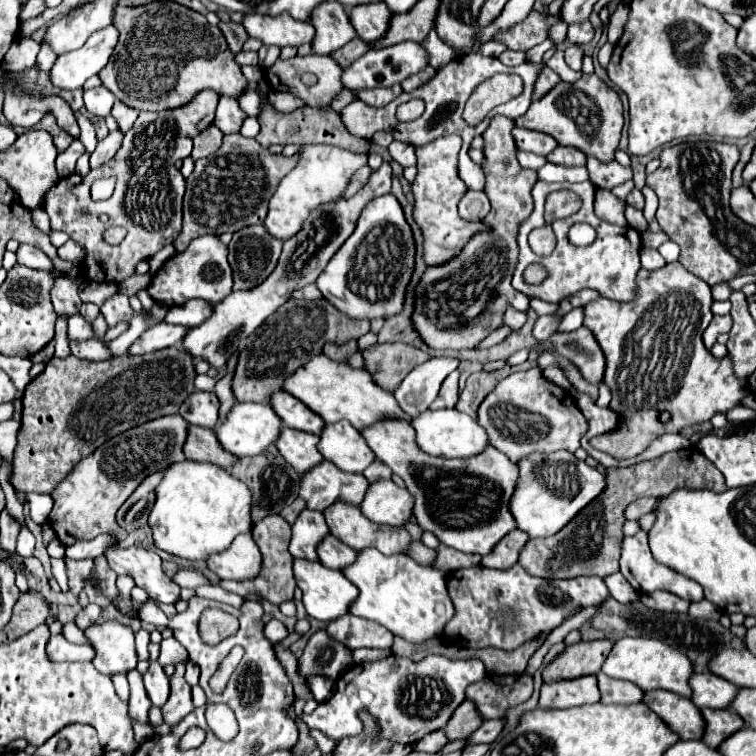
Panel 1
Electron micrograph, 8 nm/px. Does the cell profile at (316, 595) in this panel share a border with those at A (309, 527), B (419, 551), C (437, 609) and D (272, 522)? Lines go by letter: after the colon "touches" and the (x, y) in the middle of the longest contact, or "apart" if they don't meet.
A: touches (306, 559)
B: apart
C: touches (354, 585)
D: touches (293, 572)

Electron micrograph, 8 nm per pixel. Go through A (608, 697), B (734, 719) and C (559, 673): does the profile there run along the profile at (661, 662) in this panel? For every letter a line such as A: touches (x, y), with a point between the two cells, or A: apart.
A: touches (623, 679)
B: apart
C: touches (606, 656)

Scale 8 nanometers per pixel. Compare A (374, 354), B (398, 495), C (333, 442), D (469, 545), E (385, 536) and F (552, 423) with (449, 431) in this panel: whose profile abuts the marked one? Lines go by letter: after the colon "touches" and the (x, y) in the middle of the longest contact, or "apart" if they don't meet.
A: apart
B: apart
C: apart
D: touches (441, 456)
E: apart
F: touches (485, 430)

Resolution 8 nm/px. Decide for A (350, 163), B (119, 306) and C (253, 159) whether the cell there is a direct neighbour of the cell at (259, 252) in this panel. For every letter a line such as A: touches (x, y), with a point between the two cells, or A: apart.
A: touches (269, 234)
B: apart
C: touches (246, 226)

